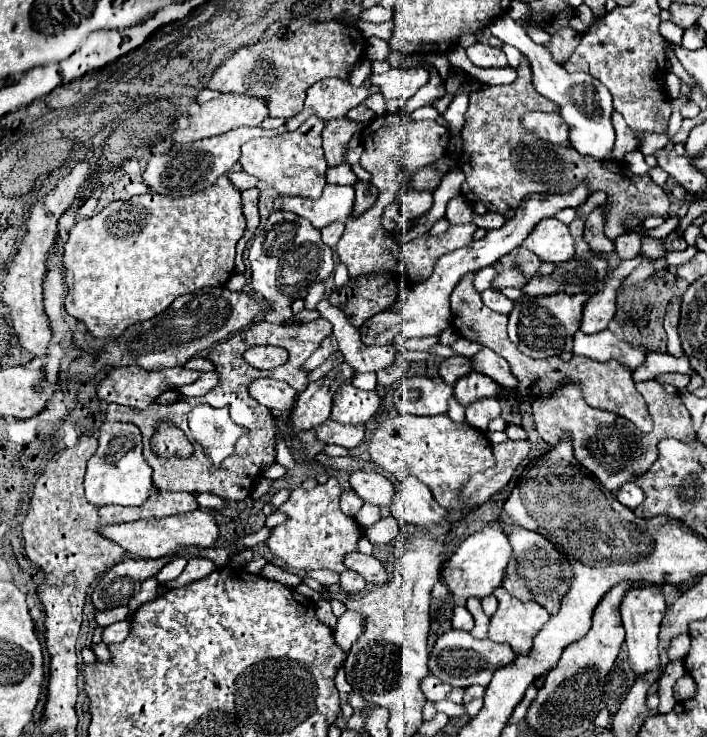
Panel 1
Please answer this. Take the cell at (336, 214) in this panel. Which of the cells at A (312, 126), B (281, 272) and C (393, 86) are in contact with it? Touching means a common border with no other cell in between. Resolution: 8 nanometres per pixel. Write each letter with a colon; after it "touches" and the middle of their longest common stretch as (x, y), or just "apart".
A: touches (305, 196)
B: touches (298, 216)
C: apart

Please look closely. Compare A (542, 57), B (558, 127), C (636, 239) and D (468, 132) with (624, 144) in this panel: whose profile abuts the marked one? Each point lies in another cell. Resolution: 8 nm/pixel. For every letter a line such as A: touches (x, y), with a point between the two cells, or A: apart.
A: touches (615, 134)
B: apart
C: apart
D: touches (616, 159)

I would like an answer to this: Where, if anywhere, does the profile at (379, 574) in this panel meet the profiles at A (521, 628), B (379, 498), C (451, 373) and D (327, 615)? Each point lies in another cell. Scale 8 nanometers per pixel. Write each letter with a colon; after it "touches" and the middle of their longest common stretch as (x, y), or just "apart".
A: apart
B: apart
C: apart
D: apart

